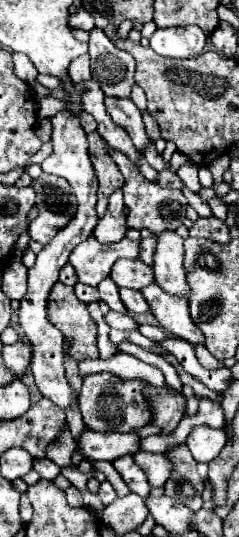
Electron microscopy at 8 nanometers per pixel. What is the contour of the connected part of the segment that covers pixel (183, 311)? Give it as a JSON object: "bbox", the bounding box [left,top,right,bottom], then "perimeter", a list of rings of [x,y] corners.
{"bbox":[142,282,204,344],"perimeter":[[[156,282],[142,288],[144,298],[150,304],[150,312],[158,318],[162,328],[190,344],[204,344],[204,334],[190,318],[188,300],[178,296],[168,296]]]}

